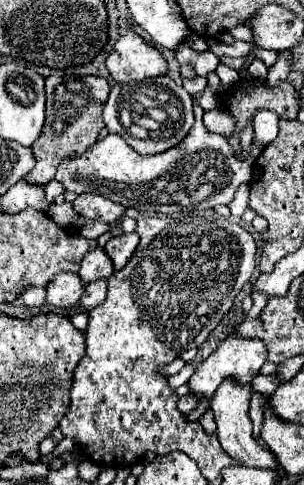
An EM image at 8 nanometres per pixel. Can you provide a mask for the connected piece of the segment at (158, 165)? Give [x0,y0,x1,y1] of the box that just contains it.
[56,105,262,213]

